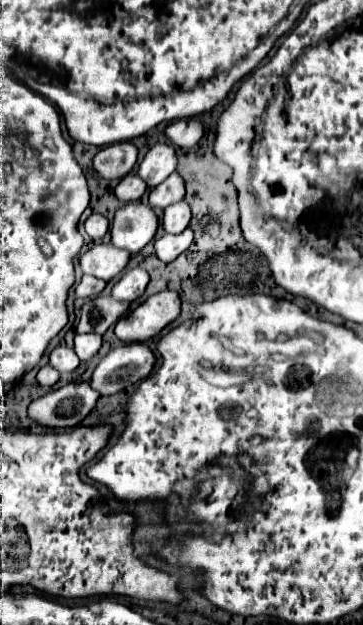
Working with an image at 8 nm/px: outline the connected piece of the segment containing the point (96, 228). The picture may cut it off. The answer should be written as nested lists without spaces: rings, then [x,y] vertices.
[[[93,213],[93,215],[85,221],[85,231],[87,231],[87,235],[89,235],[91,239],[95,239],[95,241],[101,241],[101,239],[105,237],[107,227],[109,227],[109,221],[107,221],[103,215],[99,215],[99,213]]]

